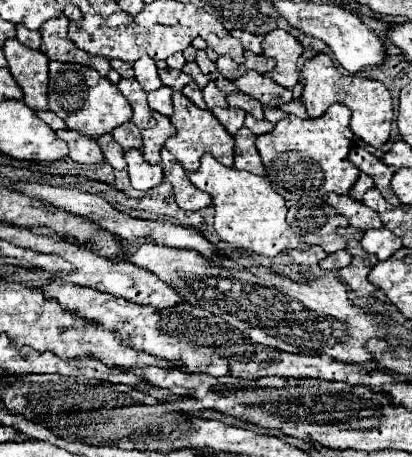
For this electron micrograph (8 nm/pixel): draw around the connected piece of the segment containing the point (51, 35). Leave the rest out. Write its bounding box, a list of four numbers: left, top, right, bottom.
[42,17,110,77]

